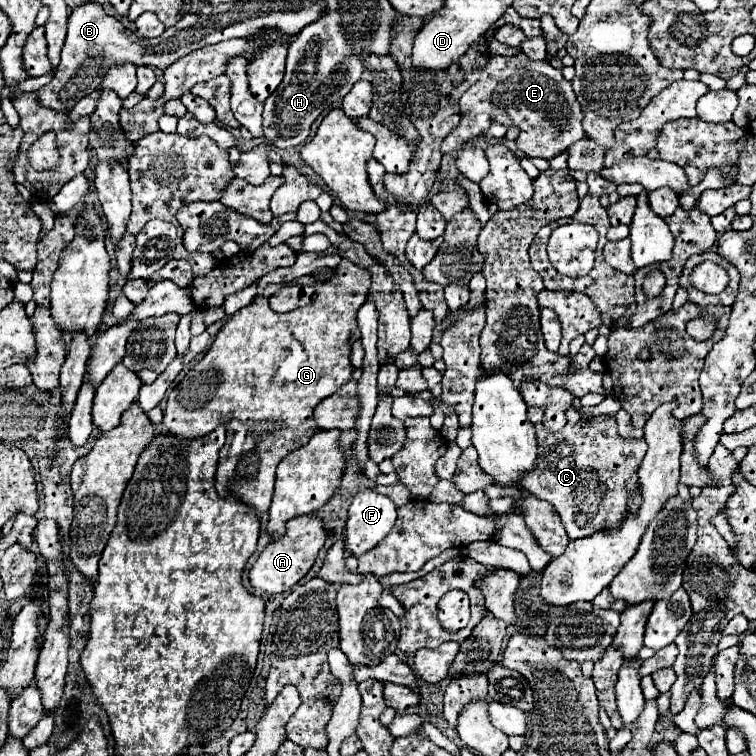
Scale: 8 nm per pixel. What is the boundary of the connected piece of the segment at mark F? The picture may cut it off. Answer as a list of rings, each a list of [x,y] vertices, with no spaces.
[[[361,490],[351,506],[345,526],[345,550],[353,556],[361,556],[377,546],[393,528],[397,518],[397,506],[375,490]]]

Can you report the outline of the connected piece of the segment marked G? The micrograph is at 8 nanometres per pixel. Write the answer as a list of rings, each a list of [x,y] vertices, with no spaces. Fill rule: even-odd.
[[[343,260],[335,268],[335,274],[325,282],[317,282],[313,276],[303,276],[297,278],[295,284],[313,284],[321,288],[315,302],[287,314],[277,314],[269,308],[269,296],[277,292],[277,286],[267,286],[251,306],[235,312],[225,322],[209,352],[171,390],[171,398],[167,398],[167,410],[161,422],[163,432],[171,432],[179,438],[201,438],[223,422],[227,426],[227,442],[219,450],[219,468],[215,478],[217,492],[219,496],[237,496],[245,504],[253,506],[257,514],[265,514],[271,506],[275,468],[281,458],[307,444],[309,438],[317,432],[317,424],[313,420],[315,406],[347,384],[353,374],[349,354],[351,344],[359,338],[355,316],[359,306],[369,296],[371,276],[365,268]],[[237,432],[245,432],[245,438],[239,450],[231,450]]]

